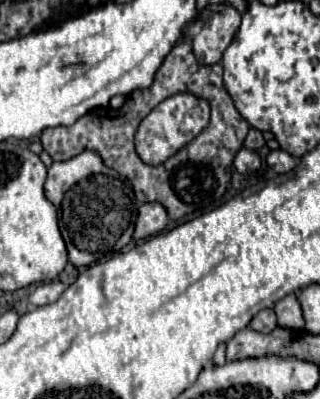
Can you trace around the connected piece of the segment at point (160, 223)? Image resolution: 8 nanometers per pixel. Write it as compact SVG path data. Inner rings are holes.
M159 202L143 204L139 208L139 216L137 216L137 222L135 222L133 238L139 240L139 238L149 238L153 234L159 234L167 226L167 220L169 220L167 210Z

